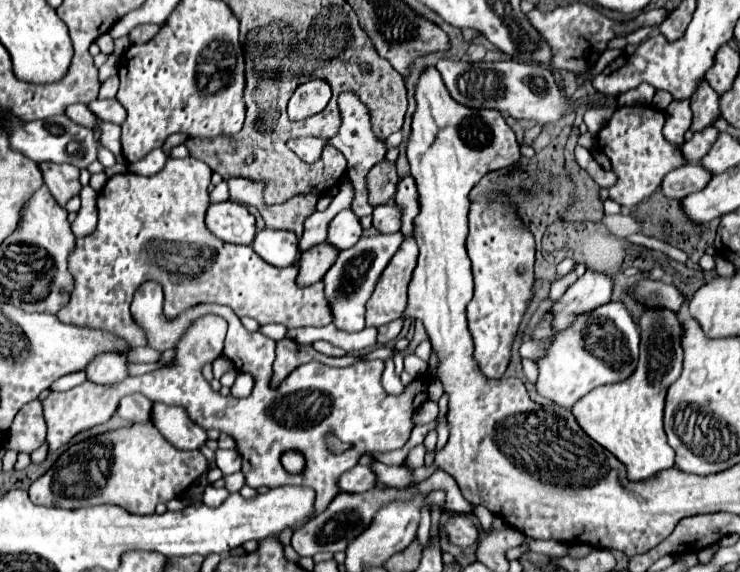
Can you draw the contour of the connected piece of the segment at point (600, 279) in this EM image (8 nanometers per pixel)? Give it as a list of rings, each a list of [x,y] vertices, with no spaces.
[[[587,270],[555,306],[555,328],[563,330],[573,322],[573,316],[595,310],[611,300],[613,276],[607,272]]]

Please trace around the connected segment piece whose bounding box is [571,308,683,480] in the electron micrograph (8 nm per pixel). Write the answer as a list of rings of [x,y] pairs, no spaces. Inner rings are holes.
[[[643,308],[639,332],[641,356],[635,372],[623,382],[605,384],[591,390],[571,408],[585,434],[589,434],[627,466],[629,480],[651,478],[659,470],[675,464],[673,448],[667,444],[663,430],[663,408],[667,390],[681,376],[683,366],[683,324],[675,312],[667,308]]]

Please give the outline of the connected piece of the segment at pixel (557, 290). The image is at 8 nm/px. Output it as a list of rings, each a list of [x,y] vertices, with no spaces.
[[[569,272],[567,276],[563,276],[563,278],[559,278],[559,280],[555,280],[553,284],[551,284],[551,292],[549,292],[549,300],[553,302],[553,304],[557,304],[559,302],[559,298],[565,294],[565,290],[573,284],[577,280],[577,274],[575,272]]]

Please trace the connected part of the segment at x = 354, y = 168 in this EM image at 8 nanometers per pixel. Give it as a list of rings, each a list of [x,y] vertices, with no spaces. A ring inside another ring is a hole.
[[[341,94],[339,96],[339,108],[341,108],[342,123],[339,129],[339,134],[331,140],[331,144],[335,144],[343,156],[347,158],[347,174],[353,176],[353,192],[354,198],[351,204],[351,209],[360,218],[363,216],[371,215],[373,208],[367,202],[367,190],[365,190],[365,174],[377,164],[381,162],[381,158],[385,158],[385,148],[383,144],[375,142],[375,136],[371,132],[371,124],[369,124],[369,110],[359,102],[359,98],[355,94]],[[363,194],[365,196],[359,196]]]

